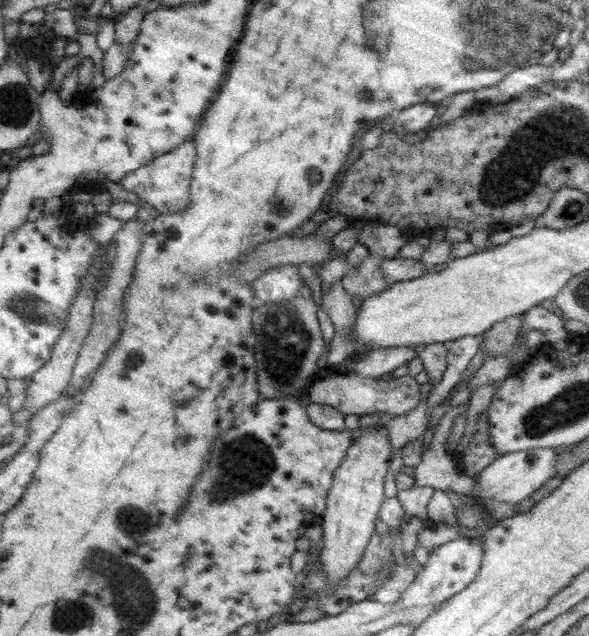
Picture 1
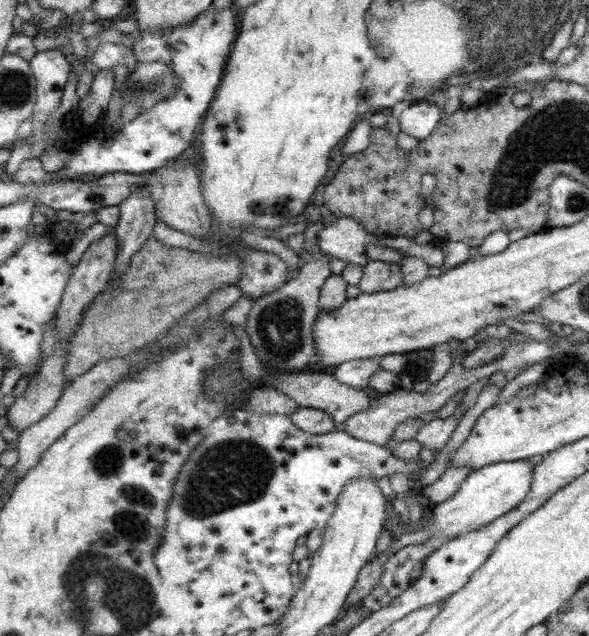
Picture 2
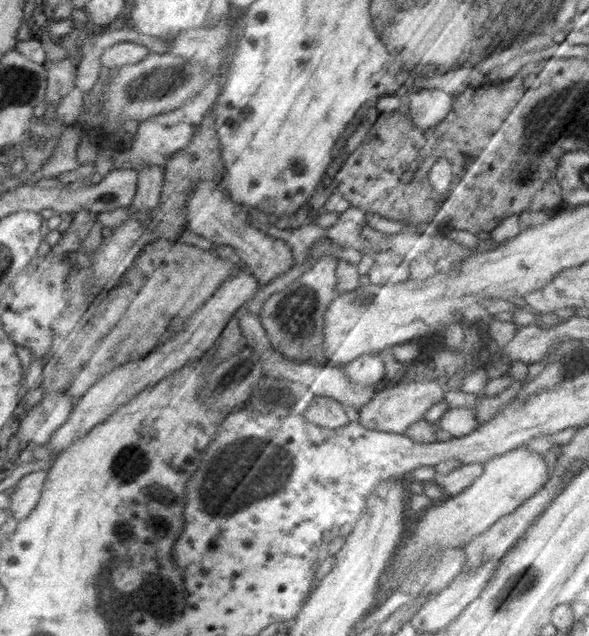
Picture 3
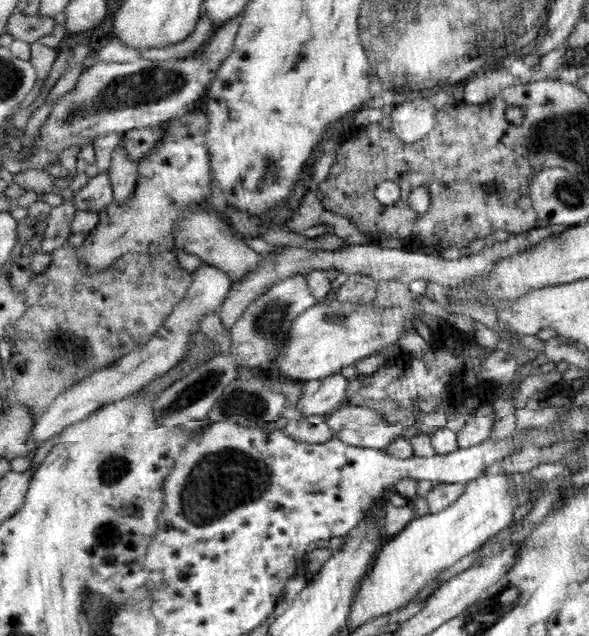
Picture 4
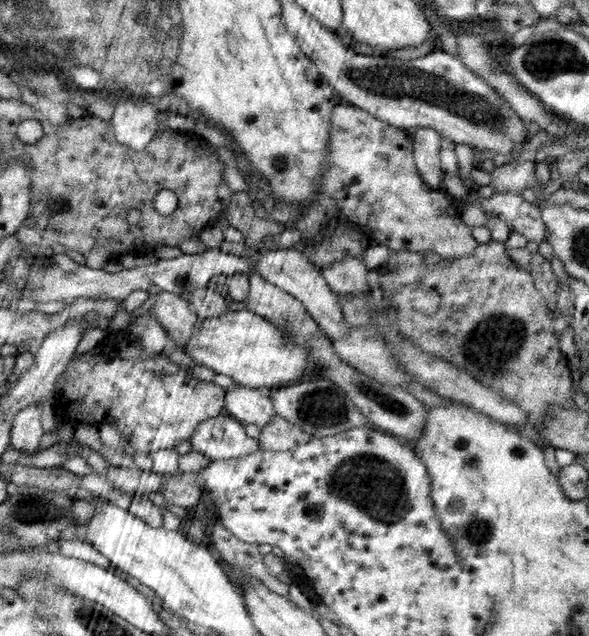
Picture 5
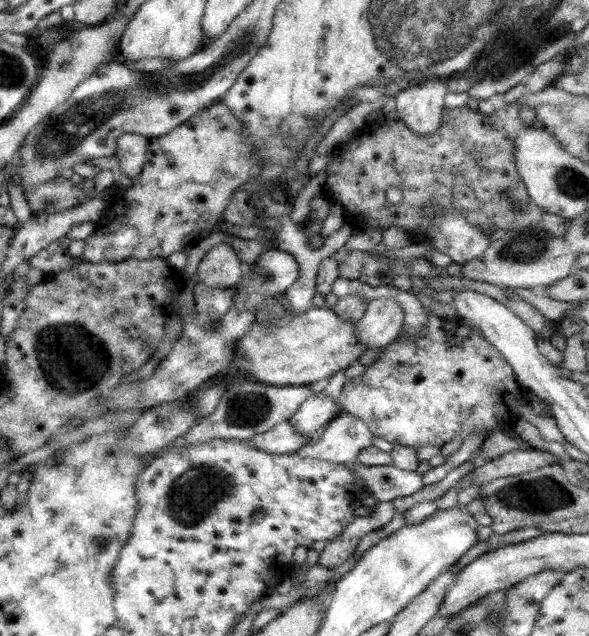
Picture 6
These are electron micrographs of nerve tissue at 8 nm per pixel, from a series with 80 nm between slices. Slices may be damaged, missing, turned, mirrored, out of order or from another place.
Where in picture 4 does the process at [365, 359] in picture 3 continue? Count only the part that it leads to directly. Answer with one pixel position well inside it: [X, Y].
[324, 398]

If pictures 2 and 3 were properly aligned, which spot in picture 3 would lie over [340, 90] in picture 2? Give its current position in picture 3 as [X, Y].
[348, 79]

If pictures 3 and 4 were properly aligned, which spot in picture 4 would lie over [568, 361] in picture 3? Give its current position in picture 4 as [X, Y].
[539, 382]

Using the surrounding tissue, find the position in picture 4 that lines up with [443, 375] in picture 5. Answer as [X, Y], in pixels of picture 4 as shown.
[118, 383]

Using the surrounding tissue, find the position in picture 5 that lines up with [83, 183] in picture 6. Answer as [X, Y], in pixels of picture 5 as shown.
[475, 174]

